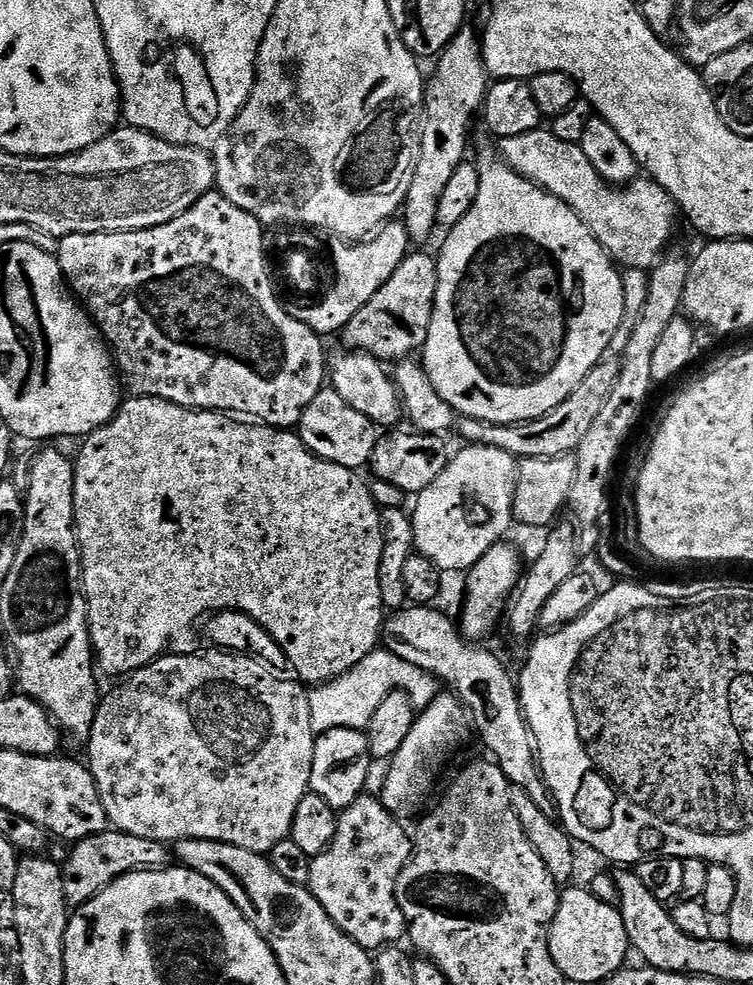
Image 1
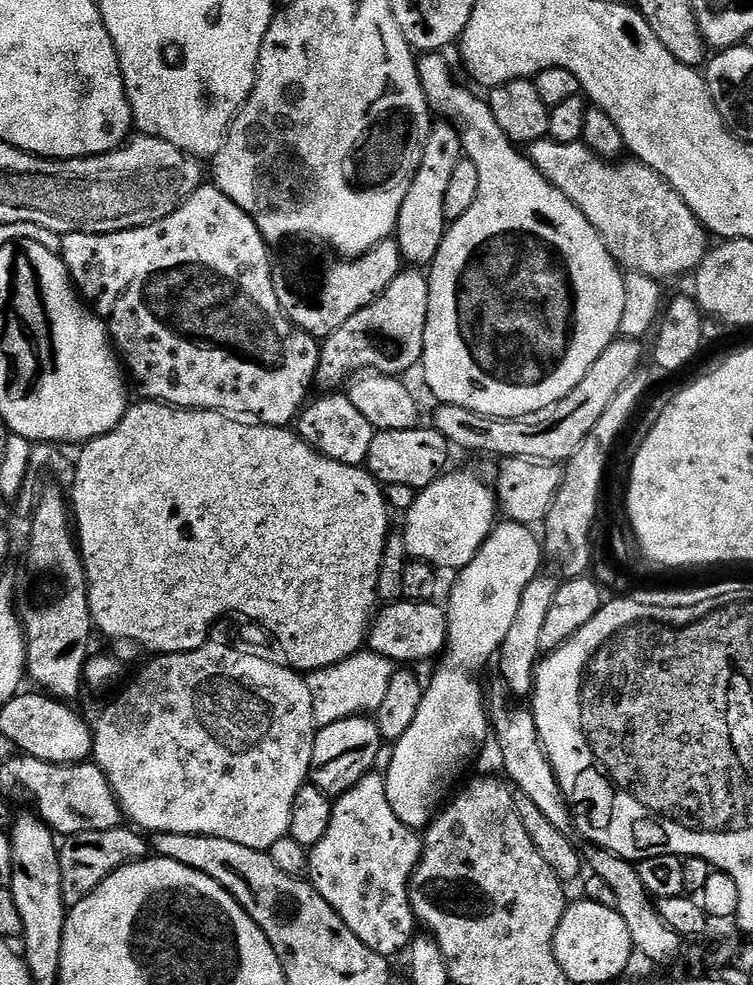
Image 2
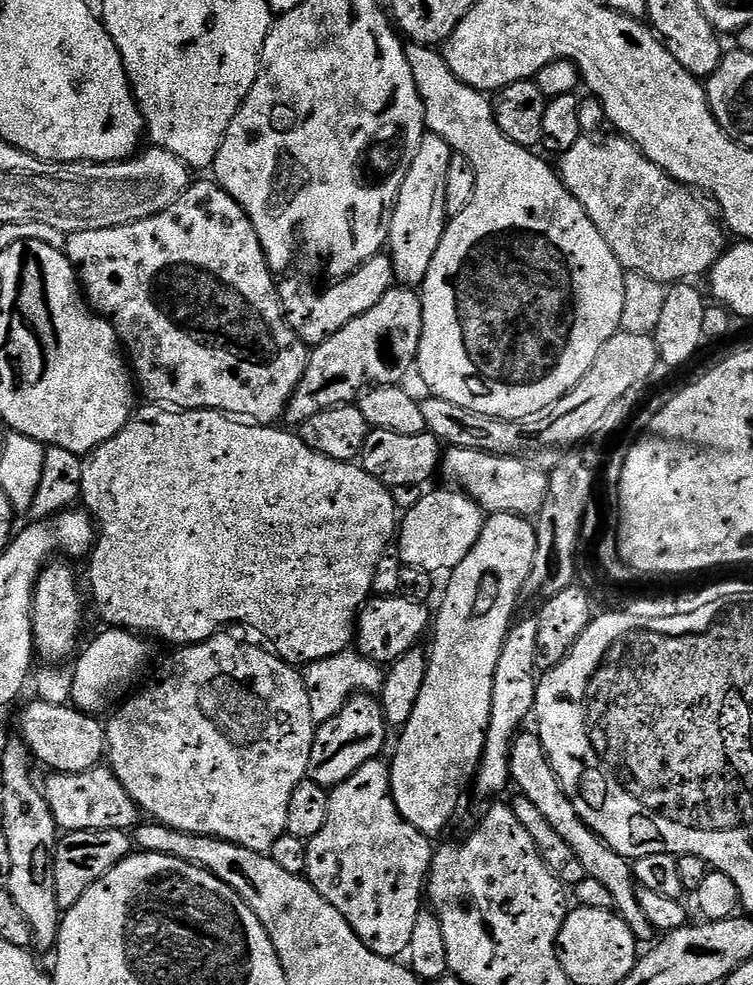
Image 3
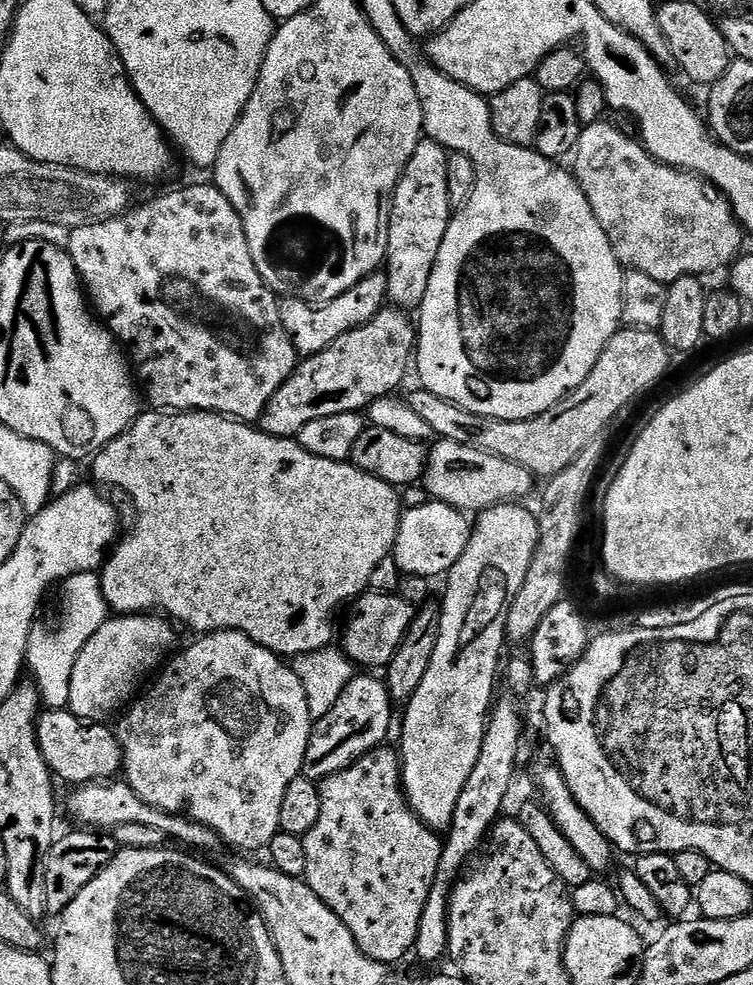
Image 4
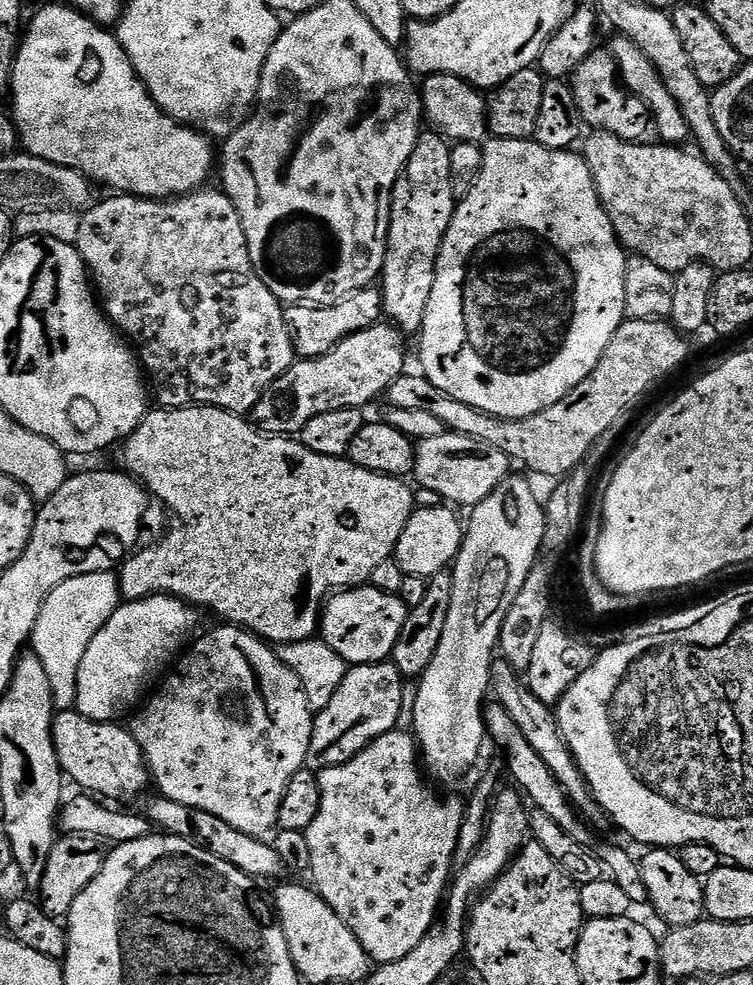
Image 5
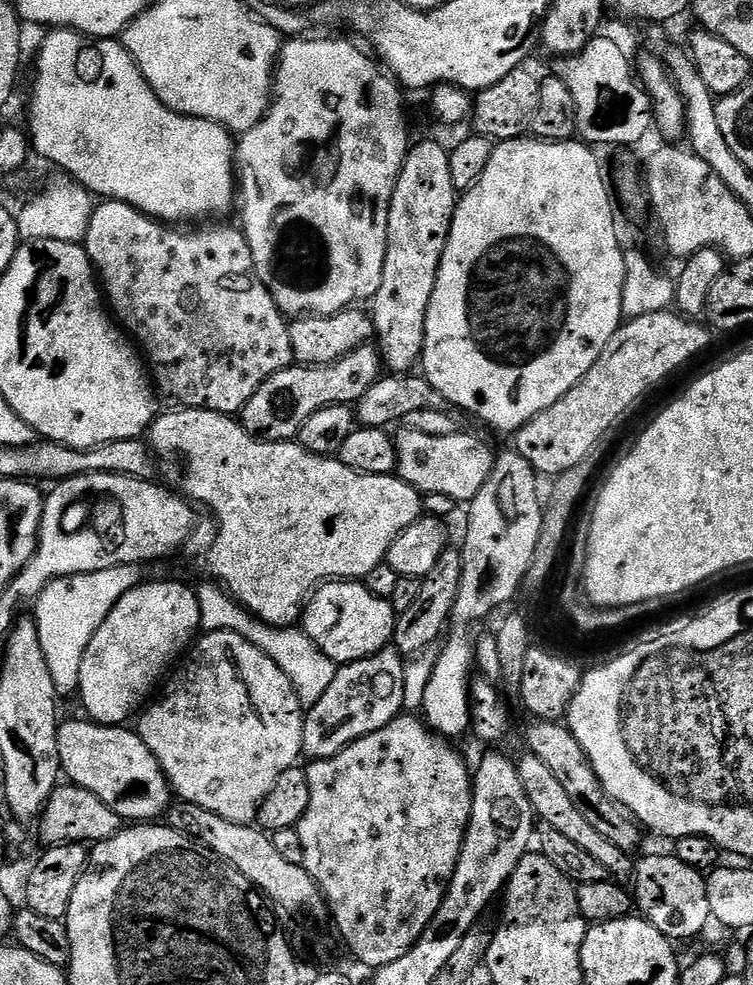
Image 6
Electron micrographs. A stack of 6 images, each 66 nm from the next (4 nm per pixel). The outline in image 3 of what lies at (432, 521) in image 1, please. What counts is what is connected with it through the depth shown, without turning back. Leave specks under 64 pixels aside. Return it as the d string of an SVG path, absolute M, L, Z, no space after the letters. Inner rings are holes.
M425 491L413 509L405 511L398 524L398 559L401 565L421 568L433 574L451 573L474 550L484 529L486 513L471 496L459 491Z

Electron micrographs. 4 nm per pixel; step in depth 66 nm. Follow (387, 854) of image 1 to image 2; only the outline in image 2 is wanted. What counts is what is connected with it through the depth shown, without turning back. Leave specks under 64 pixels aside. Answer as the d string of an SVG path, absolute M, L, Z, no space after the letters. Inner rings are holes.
M369 774L364 776L350 790L335 797L330 818L330 830L322 834L322 842L311 848L308 854L308 875L313 888L330 902L330 906L354 930L354 934L370 950L392 958L395 952L403 953L412 943L418 928L418 921L408 897L408 884L420 865L422 840L413 829L401 822L398 814L390 807L386 798L384 776Z

